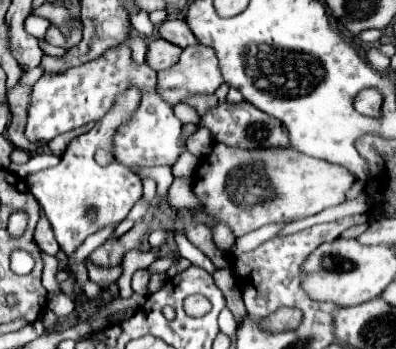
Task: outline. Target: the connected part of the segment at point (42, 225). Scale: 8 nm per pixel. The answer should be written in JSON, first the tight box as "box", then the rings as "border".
{"box":[35,215,59,255],"border":[[[41,215],[39,221],[37,221],[35,243],[47,255],[57,255],[57,251],[59,251],[59,245],[55,241],[55,235],[53,235],[53,229],[51,229],[51,223],[47,223],[47,217],[45,215]]]}

